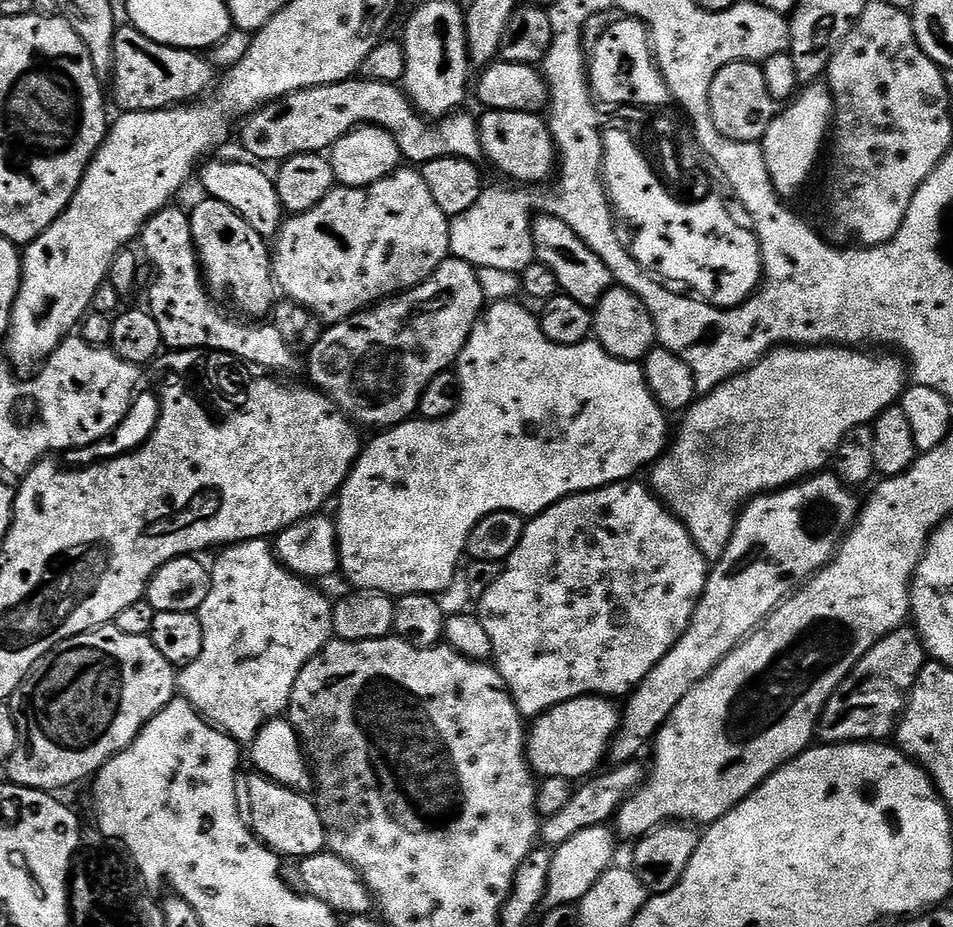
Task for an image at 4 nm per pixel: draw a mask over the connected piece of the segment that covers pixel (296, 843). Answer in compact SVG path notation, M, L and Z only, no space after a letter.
M249 771L248 777L236 785L236 798L240 802L240 814L264 845L281 858L303 858L325 851L324 827L316 810L316 801L303 791L282 786L269 776Z

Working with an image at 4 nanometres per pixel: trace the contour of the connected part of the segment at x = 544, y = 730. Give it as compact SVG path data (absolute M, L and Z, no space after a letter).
M579 696L573 700L562 702L554 706L549 712L543 712L531 721L530 731L526 736L526 751L528 753L528 765L532 767L537 777L566 778L573 782L583 781L591 777L601 767L600 759L605 759L615 736L620 727L621 713L615 708L611 699L602 696Z

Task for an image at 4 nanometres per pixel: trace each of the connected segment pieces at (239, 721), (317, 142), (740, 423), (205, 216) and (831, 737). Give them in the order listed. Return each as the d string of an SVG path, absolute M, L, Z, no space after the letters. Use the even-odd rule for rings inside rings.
M267 539L229 544L220 554L210 564L208 593L198 613L202 646L198 655L179 669L178 692L208 723L232 737L237 744L248 746L262 725L287 709L298 674L333 639L333 601L327 600L315 583L288 571L276 559L273 545Z
M349 78L341 84L323 84L317 88L291 92L249 112L242 120L244 148L253 156L249 156L253 161L283 162L298 154L323 153L353 128L374 124L390 133L394 142L398 142L401 157L416 166L443 156L457 156L473 162L483 157L475 115L467 116L464 110L456 110L433 119L436 120L433 124L428 120L431 119L417 112L412 101L405 96L403 87L386 82Z
M776 346L769 350L767 354L764 355L764 357L760 359L760 361L758 361L758 363L755 364L752 368L748 368L744 372L739 372L737 376L731 376L729 380L719 384L717 388L713 389L712 392L703 393L703 395L701 395L699 399L697 399L695 403L693 403L691 407L689 407L687 411L683 413L683 416L685 415L684 421L682 421L680 424L680 433L677 434L676 441L674 441L674 436L674 439L671 441L670 447L667 449L666 454L661 455L660 459L655 461L655 463L651 465L650 473L652 472L652 480L650 479L650 487L653 493L655 493L655 495L662 501L664 507L667 508L668 511L672 513L672 515L676 516L684 523L684 525L686 526L686 530L690 534L690 538L694 538L694 542L698 546L698 550L702 550L702 554L707 558L707 560L709 560L709 562L718 561L722 558L722 554L726 554L726 546L730 542L733 530L736 528L738 513L741 511L743 505L747 504L749 500L761 494L774 492L781 488L787 488L813 474L819 473L821 469L823 469L820 467L822 467L823 464L827 462L827 460L829 463L829 461L833 459L836 447L838 447L839 444L842 443L842 441L844 440L844 435L846 435L850 430L854 430L855 428L857 428L858 426L862 426L863 424L871 425L872 421L875 420L876 417L879 416L885 408L893 407L893 405L895 405L897 401L899 401L906 387L906 381L904 381L904 376L906 380L905 361L896 354L888 354L892 356L871 356L871 354L868 352L871 351L861 350L856 346Z
M204 198L204 201L197 206L196 209L191 209L188 222L190 224L190 230L192 231L192 245L196 248L196 254L198 257L199 267L202 269L202 279L206 285L206 288L213 297L221 298L220 296L225 296L226 299L232 300L232 304L237 308L237 313L243 314L248 318L264 318L268 311L272 308L272 292L274 293L274 281L272 278L272 271L270 269L270 258L266 249L265 237L257 234L241 216L234 210L230 210L230 206L226 206L226 202L218 202L217 200L211 198Z
M912 626L896 628L879 640L869 652L852 668L847 678L834 690L832 697L820 711L820 723L816 725L816 736L824 744L851 744L853 742L884 742L893 735L894 725L908 702L908 693L916 684L916 675L926 663L924 644Z

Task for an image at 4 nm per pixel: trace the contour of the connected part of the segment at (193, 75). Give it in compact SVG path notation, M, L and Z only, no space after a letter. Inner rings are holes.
M131 26L117 27L112 39L110 96L116 99L120 112L149 112L195 101L209 91L214 80L212 72L213 65L203 55L187 48L171 48L154 42Z

